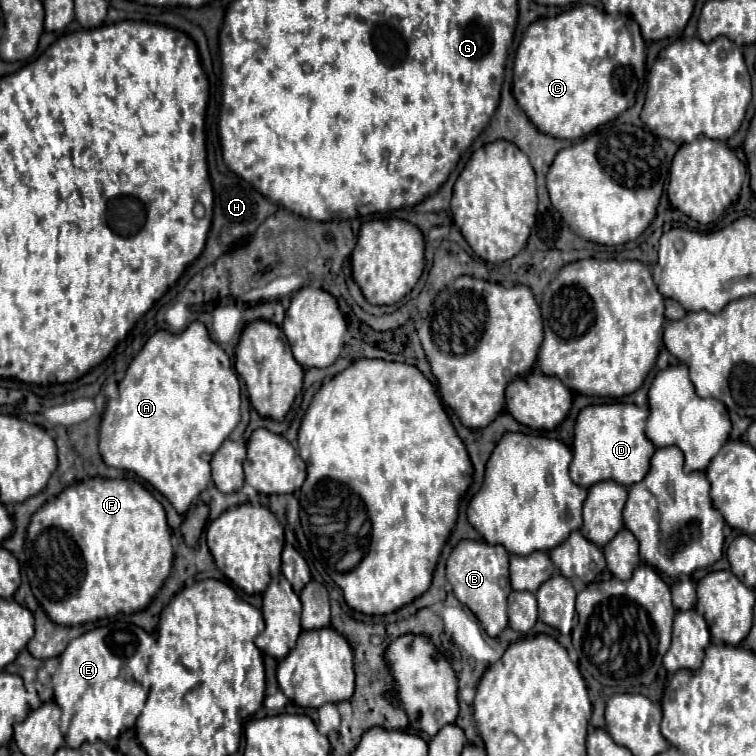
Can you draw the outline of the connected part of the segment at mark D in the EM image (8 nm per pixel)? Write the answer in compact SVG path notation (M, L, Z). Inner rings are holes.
M601 403L583 407L573 431L573 461L569 467L571 479L585 489L607 479L625 487L641 481L649 471L649 459L655 453L655 445L645 435L647 417L649 409L633 403Z

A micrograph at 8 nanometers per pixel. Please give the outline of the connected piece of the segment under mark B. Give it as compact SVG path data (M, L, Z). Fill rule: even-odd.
M461 539L447 559L447 581L451 583L455 597L477 615L487 635L497 637L507 627L507 597L511 593L511 579L509 553L503 545Z

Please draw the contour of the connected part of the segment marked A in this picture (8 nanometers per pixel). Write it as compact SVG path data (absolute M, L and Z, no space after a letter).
M193 321L179 335L157 331L127 367L125 377L119 383L119 395L107 401L99 433L99 453L109 467L137 473L161 491L177 513L185 513L211 481L209 457L239 423L239 393L239 379L231 369L229 357L215 341L211 341L203 323Z

